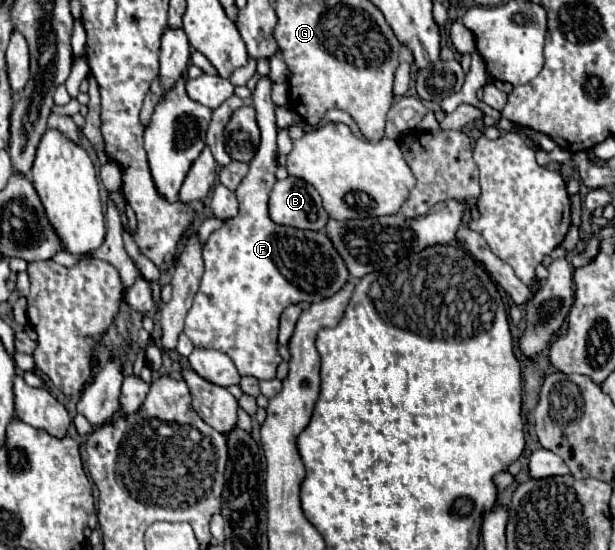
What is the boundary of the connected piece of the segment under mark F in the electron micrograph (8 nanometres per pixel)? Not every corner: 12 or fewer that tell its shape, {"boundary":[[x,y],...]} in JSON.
{"boundary":[[269,77],[239,213],[203,247],[185,319],[197,349],[273,379],[283,309],[349,273],[327,233],[275,225]]}

